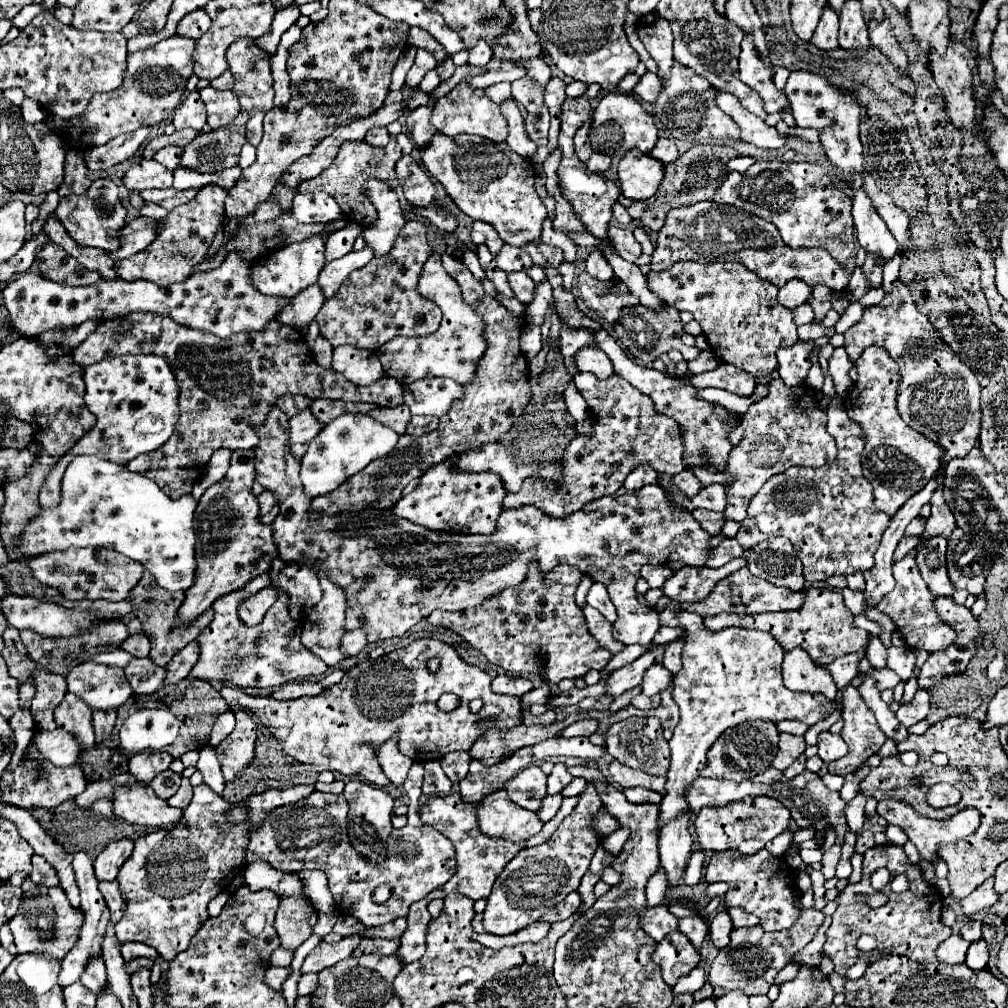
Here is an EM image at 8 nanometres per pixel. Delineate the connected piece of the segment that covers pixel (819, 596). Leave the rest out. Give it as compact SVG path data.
M809 587L805 589L807 599L801 609L797 611L783 611L783 613L761 613L761 615L735 615L735 613L719 613L715 617L703 619L705 627L711 631L723 629L723 627L747 627L747 629L759 629L771 633L779 645L789 651L793 647L803 647L815 661L819 663L831 663L837 657L843 657L847 653L857 653L857 649L863 649L869 641L869 633L853 625L853 615L843 603L843 595L837 589L817 589Z

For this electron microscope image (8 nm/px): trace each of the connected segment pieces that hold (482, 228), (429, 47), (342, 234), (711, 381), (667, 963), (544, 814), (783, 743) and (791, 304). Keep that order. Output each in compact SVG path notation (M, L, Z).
M473 221L471 241L473 241L475 245L485 243L493 255L497 255L497 253L501 251L501 247L505 245L505 243L501 241L501 237L495 233L495 229L493 229L489 223L483 223L483 221Z
M411 27L409 31L409 43L419 47L419 49L425 49L429 53L433 53L433 57L437 59L437 63L443 63L447 53L445 49L441 49L441 45L437 45L437 41L433 41L433 37L429 37L429 33L425 33L423 29L417 29L417 27Z
M349 225L349 227L345 227L345 229L339 229L339 231L331 233L331 235L327 237L327 245L325 245L325 261L329 263L329 261L335 261L335 259L343 257L345 253L349 253L351 247L353 247L355 237L357 237L359 233L361 233L361 225L359 225L359 227Z
M721 363L717 369L707 371L701 377L705 379L703 387L727 389L727 391L737 393L741 397L749 397L755 389L755 377L751 373L737 369L735 365L729 365L729 363Z
M681 931L669 933L663 941L659 941L653 953L653 961L661 967L661 975L665 983L671 987L675 985L677 977L697 967L699 959L699 951L689 943L689 939Z
M557 793L557 795L545 795L543 797L543 803L541 803L541 809L539 809L541 821L549 821L559 811L561 801L563 801L563 795L561 793Z
M781 733L779 735L779 751L777 751L777 757L773 759L773 767L781 769L781 771L787 769L803 751L805 751L805 739L803 737Z
M797 279L787 281L787 283L779 289L779 295L777 295L779 303L785 305L785 307L789 307L789 309L795 309L797 305L809 301L809 297L811 297L809 285L805 285L803 281L797 281Z

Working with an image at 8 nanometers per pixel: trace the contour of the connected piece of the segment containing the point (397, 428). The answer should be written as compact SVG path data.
M405 405L395 408L377 407L369 414L376 421L391 427L399 435L405 434L407 421L409 421L409 409Z

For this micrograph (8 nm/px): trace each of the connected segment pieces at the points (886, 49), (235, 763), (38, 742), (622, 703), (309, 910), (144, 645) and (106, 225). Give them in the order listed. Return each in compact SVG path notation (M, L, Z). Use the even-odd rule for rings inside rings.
M883 17L883 21L869 21L869 39L875 47L879 47L885 55L891 57L891 61L901 69L901 73L907 73L907 67L909 67L907 53L897 41L893 33L893 25L887 17Z
M237 709L235 711L237 725L233 733L215 747L221 771L225 775L225 781L235 781L241 771L245 771L253 759L255 759L255 741L257 741L257 727L255 719L249 715L249 711Z
M41 731L33 733L31 745L41 753L43 761L49 761L51 765L65 767L75 763L79 755L79 745L71 733L59 733L59 731Z
M639 687L625 691L621 697L617 697L617 699L613 699L613 701L611 701L611 707L609 707L609 711L611 711L611 713L617 713L619 709L625 709L625 707L631 703L631 699L637 695L637 693L641 693L641 689L639 689Z
M281 897L275 917L275 929L281 947L295 951L311 933L317 923L317 911L305 897Z
M129 635L129 637L123 641L121 649L129 651L129 653L135 655L135 657L147 657L147 655L149 655L149 649L151 649L151 641L149 641L149 637L145 637L145 635Z
M101 179L101 191L93 195L93 191L89 189L83 195L69 195L69 197L61 197L59 207L55 209L57 219L65 225L67 233L79 243L79 245L89 245L89 247L97 247L103 251L115 251L119 247L119 239L117 239L117 231L125 225L125 209L121 205L119 199L119 189L117 185L107 179Z

